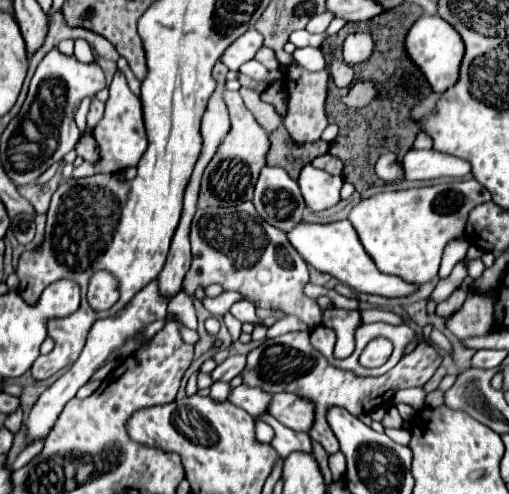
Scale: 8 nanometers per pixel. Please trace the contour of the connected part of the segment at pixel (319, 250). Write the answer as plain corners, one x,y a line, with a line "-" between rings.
349,220
331,222
331,224
305,224
305,222
301,222
287,236
289,236
289,242
305,258
307,264
315,266
321,272
331,274
333,278
347,284
355,292
397,298
397,296
409,296
409,294
419,290
419,286
403,282
403,278
395,278
395,276
379,272
375,262
371,262
371,256
363,250
363,244
359,242
359,236
355,234
355,228
351,226

